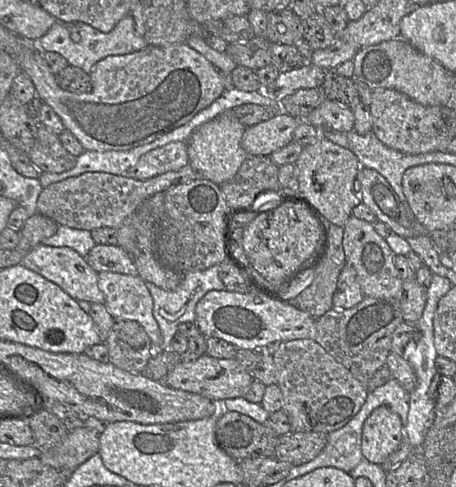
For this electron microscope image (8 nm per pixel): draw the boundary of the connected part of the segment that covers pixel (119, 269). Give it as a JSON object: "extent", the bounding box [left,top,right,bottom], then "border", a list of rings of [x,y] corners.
{"extent":[86,244,138,276],"border":[[[96,244],[86,260],[97,273],[105,271],[138,276],[132,257],[119,245]]]}

